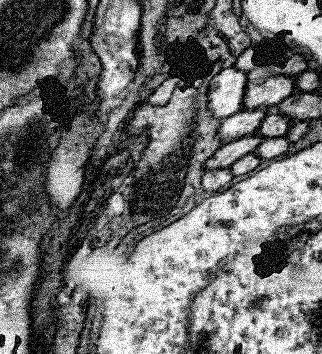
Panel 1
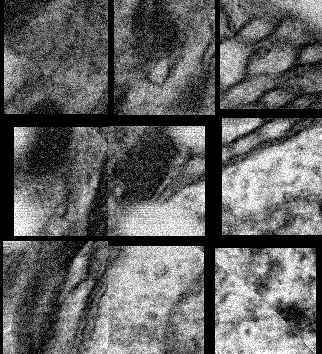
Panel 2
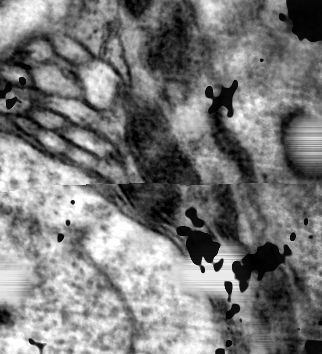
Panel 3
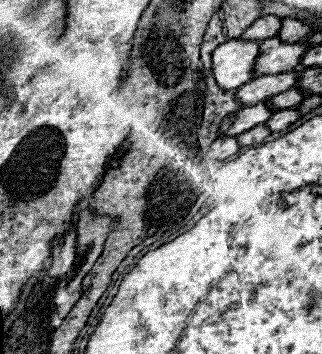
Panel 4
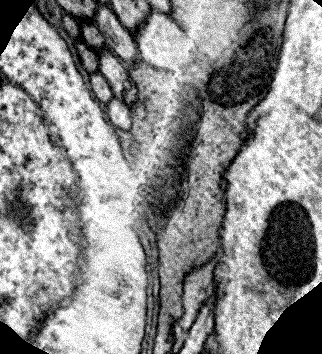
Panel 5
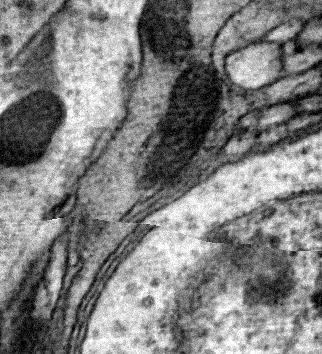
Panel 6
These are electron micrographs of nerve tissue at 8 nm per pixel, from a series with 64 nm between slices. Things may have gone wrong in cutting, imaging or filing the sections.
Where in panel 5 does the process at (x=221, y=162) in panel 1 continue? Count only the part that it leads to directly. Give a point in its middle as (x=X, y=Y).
(x=119, y=83)

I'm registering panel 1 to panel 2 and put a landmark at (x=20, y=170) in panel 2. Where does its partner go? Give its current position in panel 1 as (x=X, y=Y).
(x=1, y=172)

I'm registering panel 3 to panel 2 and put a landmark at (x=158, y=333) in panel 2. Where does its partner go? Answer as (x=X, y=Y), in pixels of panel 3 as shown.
(x=138, y=329)

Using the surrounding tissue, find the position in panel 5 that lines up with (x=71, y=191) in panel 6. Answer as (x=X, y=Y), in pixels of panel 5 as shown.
(x=214, y=263)

